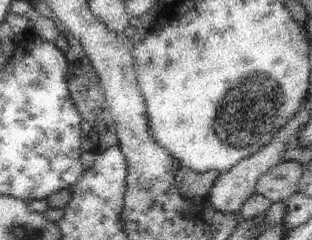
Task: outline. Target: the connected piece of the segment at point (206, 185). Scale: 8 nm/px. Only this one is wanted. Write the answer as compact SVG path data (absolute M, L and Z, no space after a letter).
M178 164L174 174L178 192L187 201L191 201L195 197L207 197L215 180L220 176L220 173L214 169L205 171L205 173L197 173Z

